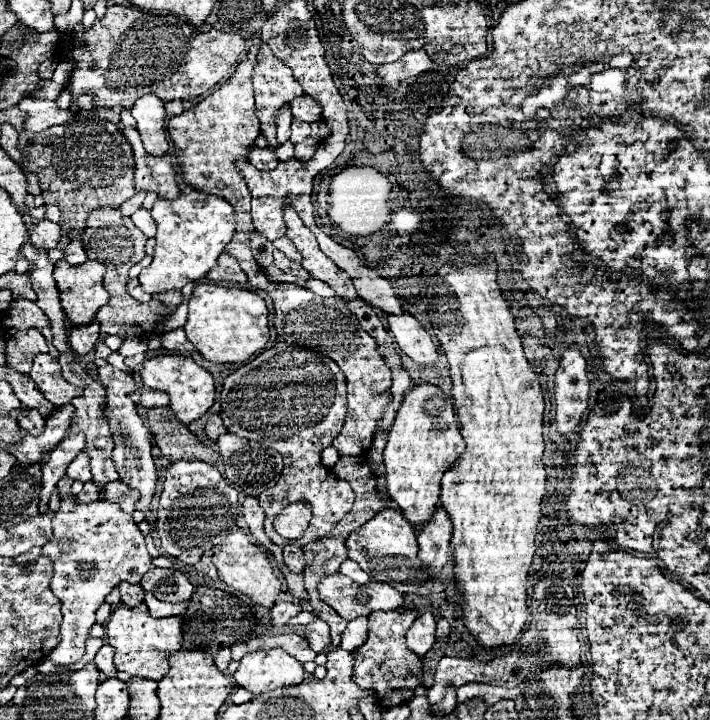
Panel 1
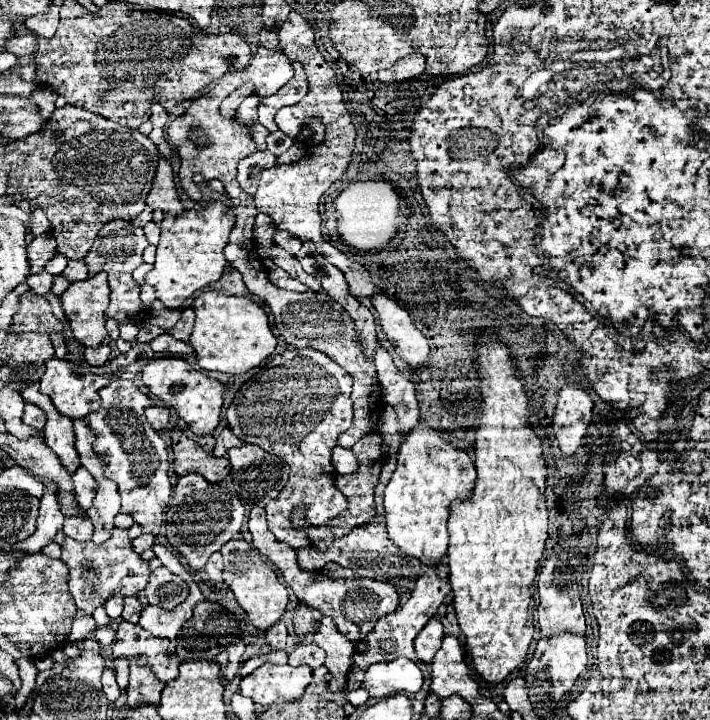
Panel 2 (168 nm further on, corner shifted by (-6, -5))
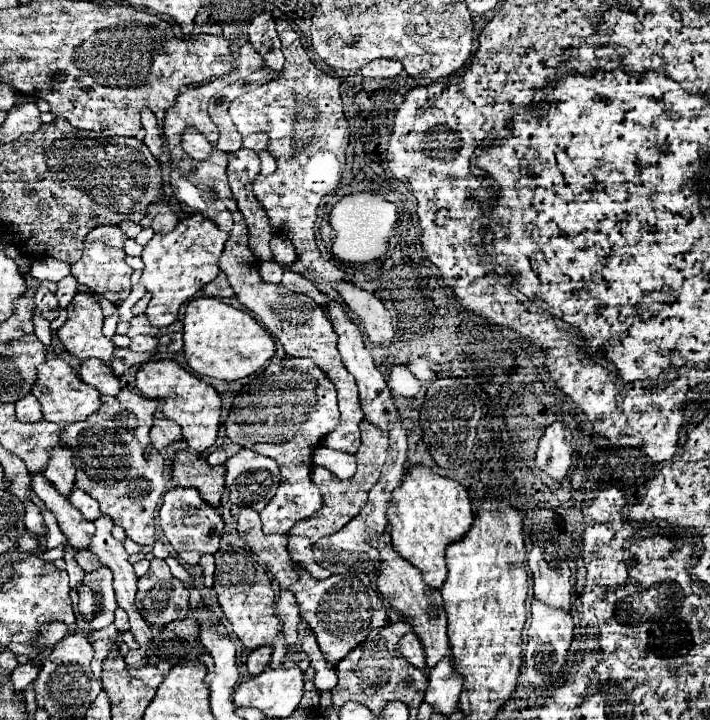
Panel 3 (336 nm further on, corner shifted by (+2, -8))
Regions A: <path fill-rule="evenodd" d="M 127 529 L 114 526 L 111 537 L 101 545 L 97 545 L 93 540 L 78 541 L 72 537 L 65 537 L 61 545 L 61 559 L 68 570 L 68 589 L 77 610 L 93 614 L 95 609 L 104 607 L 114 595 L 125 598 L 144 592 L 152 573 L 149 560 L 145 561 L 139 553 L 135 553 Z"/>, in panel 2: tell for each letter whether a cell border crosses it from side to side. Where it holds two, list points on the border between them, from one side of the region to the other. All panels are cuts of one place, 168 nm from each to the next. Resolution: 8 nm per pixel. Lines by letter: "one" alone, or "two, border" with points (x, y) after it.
A: one

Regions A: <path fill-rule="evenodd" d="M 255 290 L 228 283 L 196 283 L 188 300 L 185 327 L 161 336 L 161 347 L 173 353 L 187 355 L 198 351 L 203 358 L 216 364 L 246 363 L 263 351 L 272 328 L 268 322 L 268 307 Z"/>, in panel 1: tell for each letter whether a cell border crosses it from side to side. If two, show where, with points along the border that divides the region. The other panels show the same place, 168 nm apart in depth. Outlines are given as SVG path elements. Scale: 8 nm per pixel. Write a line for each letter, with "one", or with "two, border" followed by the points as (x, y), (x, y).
A: two, border (184, 327), (186, 339), (196, 350)

